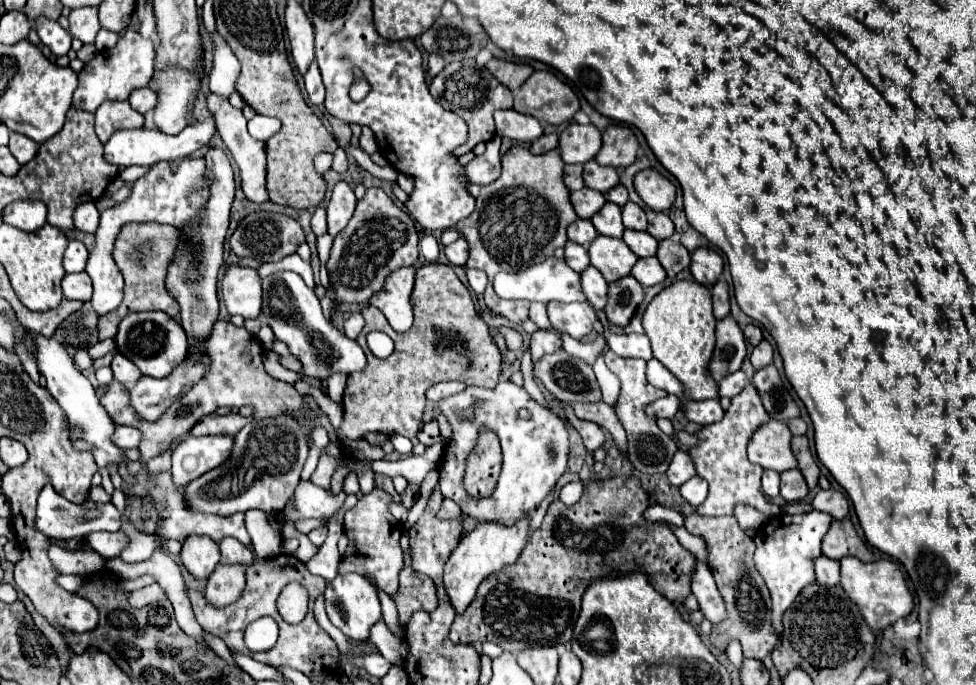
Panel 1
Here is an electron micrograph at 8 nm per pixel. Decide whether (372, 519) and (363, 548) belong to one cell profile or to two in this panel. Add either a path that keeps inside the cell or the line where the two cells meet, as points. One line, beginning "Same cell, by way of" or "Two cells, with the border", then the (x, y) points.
Same cell, by way of (373, 534)

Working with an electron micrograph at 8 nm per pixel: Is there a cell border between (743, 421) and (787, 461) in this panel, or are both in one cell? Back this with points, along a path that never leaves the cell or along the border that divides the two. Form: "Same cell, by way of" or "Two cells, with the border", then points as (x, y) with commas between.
Two cells, with the border (763, 470), (763, 467), (760, 467), (760, 465), (750, 463), (747, 456), (747, 448), (752, 435), (763, 424), (768, 423), (771, 418)

